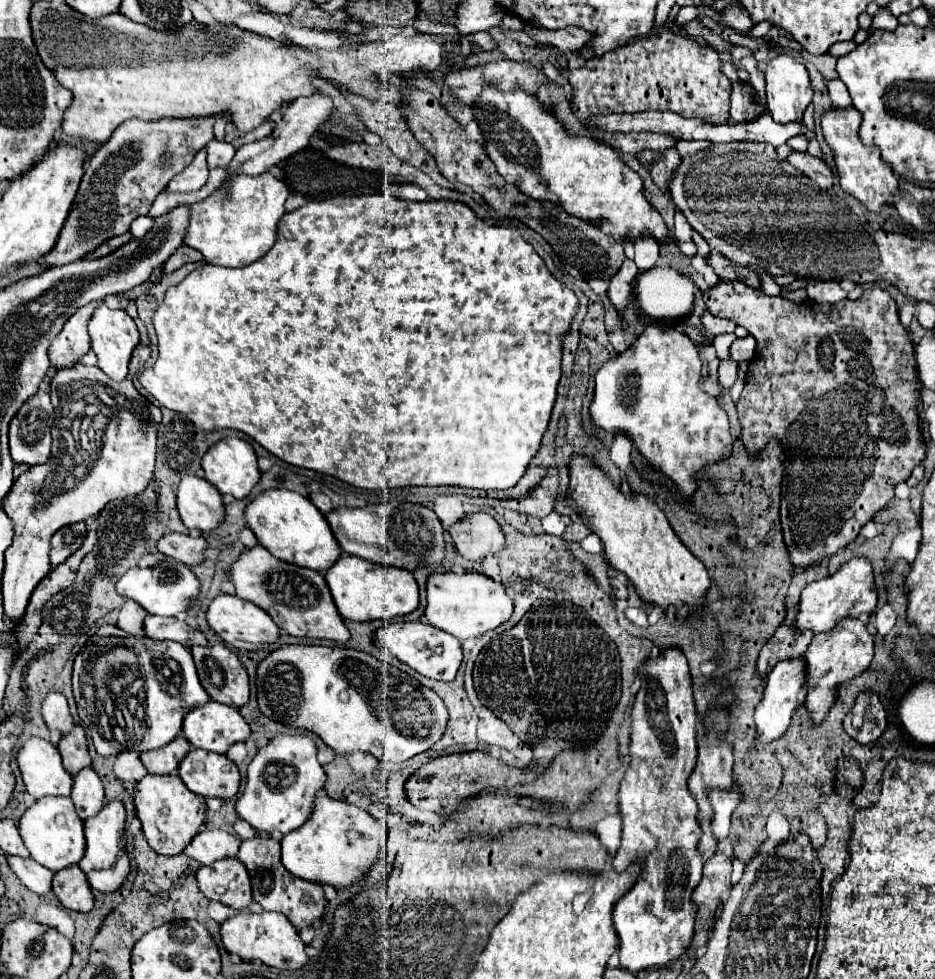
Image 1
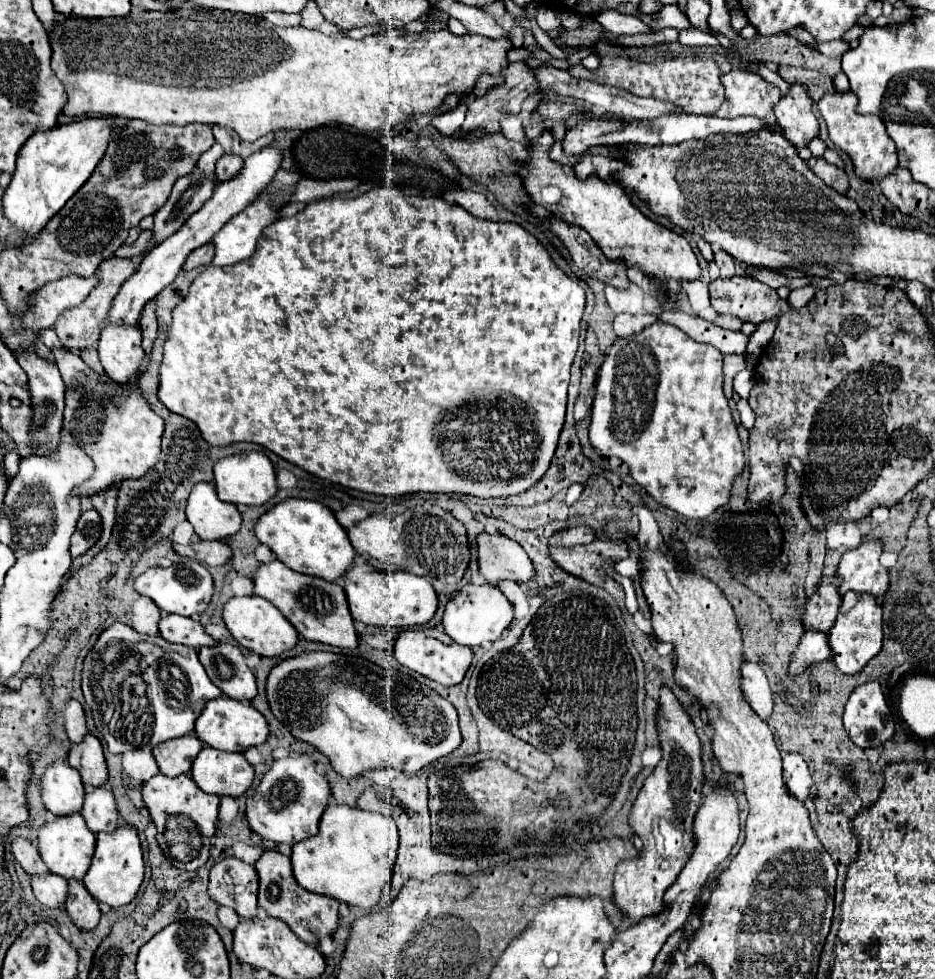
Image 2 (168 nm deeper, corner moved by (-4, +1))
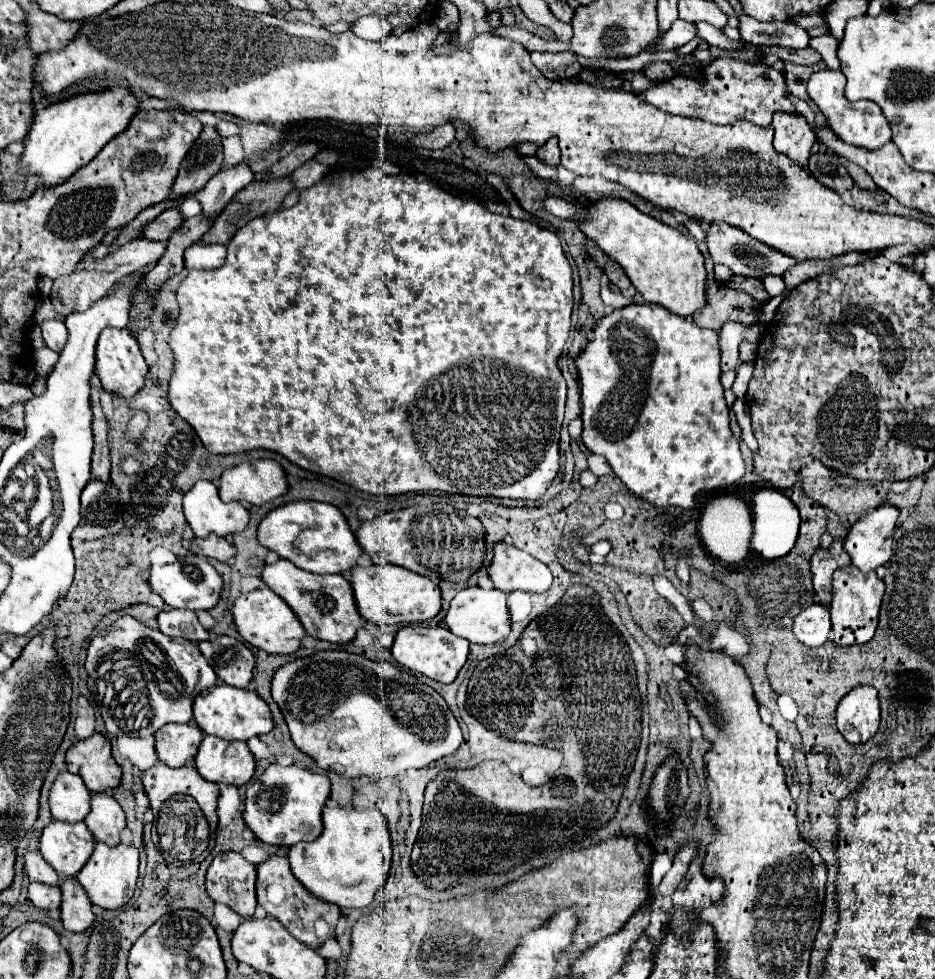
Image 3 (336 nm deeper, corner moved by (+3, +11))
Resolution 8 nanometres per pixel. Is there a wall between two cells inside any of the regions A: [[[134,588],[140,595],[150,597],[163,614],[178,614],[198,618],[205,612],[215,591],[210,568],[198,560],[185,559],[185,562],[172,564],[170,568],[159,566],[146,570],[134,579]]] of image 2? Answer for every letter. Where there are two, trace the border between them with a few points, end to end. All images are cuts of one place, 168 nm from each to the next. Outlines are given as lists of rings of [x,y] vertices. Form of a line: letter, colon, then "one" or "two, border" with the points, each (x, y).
A: one

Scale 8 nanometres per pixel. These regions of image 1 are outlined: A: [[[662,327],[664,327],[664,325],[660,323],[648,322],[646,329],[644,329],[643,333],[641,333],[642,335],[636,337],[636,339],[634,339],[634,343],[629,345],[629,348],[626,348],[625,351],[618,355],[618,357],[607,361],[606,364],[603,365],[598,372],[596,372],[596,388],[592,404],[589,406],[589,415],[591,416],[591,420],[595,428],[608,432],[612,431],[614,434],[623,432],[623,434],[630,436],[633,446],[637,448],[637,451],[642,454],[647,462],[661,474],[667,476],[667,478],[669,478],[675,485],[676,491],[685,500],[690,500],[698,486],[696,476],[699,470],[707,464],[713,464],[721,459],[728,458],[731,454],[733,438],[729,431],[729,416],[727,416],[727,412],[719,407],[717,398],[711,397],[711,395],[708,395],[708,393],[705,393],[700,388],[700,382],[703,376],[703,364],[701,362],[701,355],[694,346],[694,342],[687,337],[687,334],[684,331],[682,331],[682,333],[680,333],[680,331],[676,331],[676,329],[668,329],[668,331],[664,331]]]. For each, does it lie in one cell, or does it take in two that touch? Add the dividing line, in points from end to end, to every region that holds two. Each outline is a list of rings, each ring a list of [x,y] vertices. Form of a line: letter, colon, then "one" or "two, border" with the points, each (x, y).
A: one

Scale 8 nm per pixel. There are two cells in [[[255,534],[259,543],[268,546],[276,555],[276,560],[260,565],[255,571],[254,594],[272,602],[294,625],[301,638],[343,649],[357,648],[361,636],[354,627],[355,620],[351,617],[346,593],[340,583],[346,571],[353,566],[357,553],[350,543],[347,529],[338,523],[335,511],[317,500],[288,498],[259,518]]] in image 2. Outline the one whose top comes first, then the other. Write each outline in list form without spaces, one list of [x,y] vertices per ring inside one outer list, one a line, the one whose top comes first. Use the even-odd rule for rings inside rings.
[[[288,498],[276,504],[259,518],[255,524],[255,534],[259,543],[268,546],[276,559],[288,568],[328,582],[343,579],[357,556],[347,529],[338,523],[335,511],[317,500]]]
[[[276,559],[258,567],[253,582],[254,594],[272,602],[294,625],[301,638],[349,650],[358,647],[361,636],[354,627],[355,620],[351,617],[346,593],[340,581],[328,582],[322,578],[307,576]]]

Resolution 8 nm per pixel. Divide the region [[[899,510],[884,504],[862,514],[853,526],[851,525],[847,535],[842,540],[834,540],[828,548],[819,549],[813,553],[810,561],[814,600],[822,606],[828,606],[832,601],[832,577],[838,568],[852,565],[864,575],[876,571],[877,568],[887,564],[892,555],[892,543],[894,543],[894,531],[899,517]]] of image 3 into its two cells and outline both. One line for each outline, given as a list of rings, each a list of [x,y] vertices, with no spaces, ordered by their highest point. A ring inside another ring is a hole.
[[[884,504],[862,514],[853,526],[851,525],[847,535],[843,539],[844,551],[850,557],[850,565],[859,569],[864,575],[876,571],[877,568],[887,564],[892,555],[892,543],[894,543],[894,531],[899,517],[899,510]]]
[[[843,539],[834,540],[828,548],[816,549],[810,561],[815,602],[829,607],[833,593],[833,573],[836,569],[848,565],[850,557],[844,551]]]

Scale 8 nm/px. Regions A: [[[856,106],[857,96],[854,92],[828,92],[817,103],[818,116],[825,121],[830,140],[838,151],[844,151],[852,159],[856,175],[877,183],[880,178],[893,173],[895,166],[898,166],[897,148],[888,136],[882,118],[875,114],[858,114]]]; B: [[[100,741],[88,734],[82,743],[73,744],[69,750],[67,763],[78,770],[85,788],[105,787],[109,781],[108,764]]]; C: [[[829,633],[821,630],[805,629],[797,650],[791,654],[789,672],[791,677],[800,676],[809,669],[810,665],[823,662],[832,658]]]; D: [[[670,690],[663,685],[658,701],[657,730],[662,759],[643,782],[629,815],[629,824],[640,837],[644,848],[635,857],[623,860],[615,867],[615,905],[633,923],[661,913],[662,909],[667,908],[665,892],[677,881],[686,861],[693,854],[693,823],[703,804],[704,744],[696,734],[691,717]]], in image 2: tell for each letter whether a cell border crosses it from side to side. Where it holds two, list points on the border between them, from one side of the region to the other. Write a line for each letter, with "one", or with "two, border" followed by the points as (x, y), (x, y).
A: one
B: one
C: one
D: one

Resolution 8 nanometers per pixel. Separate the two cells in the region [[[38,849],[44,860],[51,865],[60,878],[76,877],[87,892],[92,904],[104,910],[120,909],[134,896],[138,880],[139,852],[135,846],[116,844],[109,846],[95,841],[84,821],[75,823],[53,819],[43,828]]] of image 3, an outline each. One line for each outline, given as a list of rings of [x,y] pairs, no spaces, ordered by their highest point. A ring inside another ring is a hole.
[[[53,819],[43,828],[38,849],[60,878],[76,877],[95,846],[95,838],[84,821],[75,823]]]
[[[95,841],[93,854],[81,871],[76,874],[76,880],[83,886],[92,904],[97,904],[104,910],[120,909],[127,905],[134,896],[138,882],[139,857],[135,846],[128,846],[123,842],[116,846],[109,846],[103,842]]]

